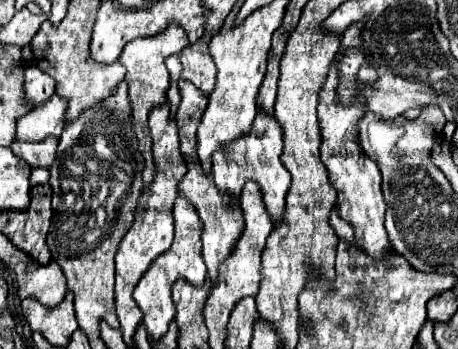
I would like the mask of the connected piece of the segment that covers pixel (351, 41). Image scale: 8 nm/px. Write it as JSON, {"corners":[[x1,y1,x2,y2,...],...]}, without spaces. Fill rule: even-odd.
{"corners":[[352,25,352,27,344,33,340,53,342,53,344,49,348,49,348,47,356,47,356,45,360,45,360,29,362,29,362,25]]}

